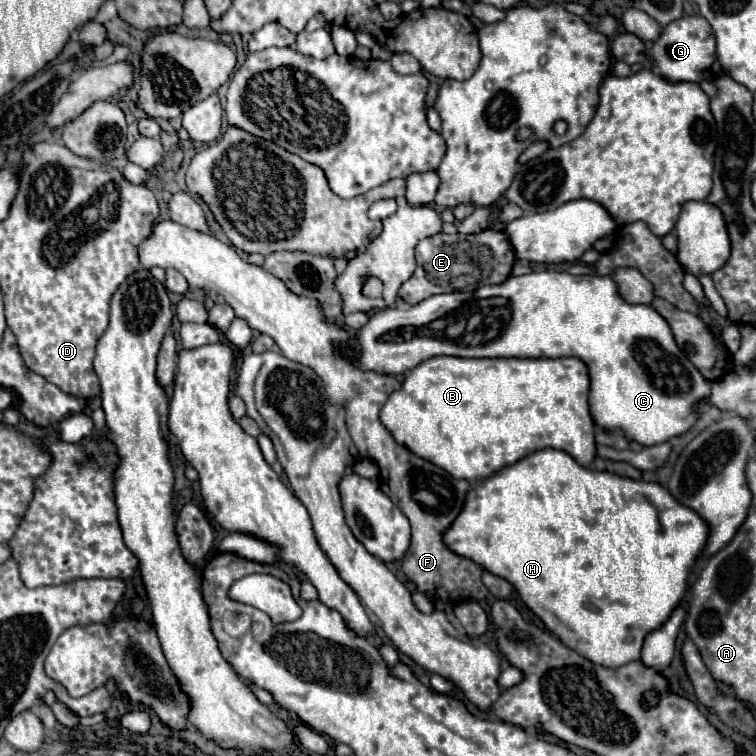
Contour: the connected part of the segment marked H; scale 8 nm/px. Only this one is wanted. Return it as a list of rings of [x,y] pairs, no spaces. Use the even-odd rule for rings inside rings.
[[[544,448],[534,454],[528,454],[526,458],[518,460],[512,466],[502,468],[500,472],[496,472],[494,476],[486,478],[476,488],[472,488],[472,492],[468,492],[464,512],[460,512],[460,516],[456,518],[456,524],[452,524],[452,528],[448,528],[448,532],[444,534],[444,542],[458,556],[468,556],[468,558],[476,560],[476,564],[484,566],[488,572],[506,578],[518,590],[522,602],[546,624],[546,628],[552,634],[556,634],[562,640],[564,646],[580,652],[584,658],[592,660],[594,664],[600,664],[606,668],[618,668],[618,666],[624,666],[624,664],[640,658],[644,638],[650,632],[658,630],[670,618],[674,608],[682,602],[694,562],[702,554],[702,550],[708,542],[708,524],[702,516],[698,516],[690,508],[684,508],[668,492],[668,488],[660,482],[622,478],[612,472],[596,472],[596,470],[580,466],[570,454],[566,454],[562,450]],[[628,636],[632,636],[634,640],[626,642]]]

